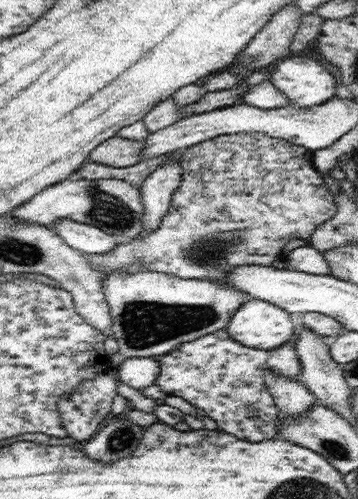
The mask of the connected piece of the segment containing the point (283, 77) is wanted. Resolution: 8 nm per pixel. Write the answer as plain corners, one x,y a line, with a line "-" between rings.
291,54
274,65
270,78
288,99
288,104
301,108
323,104
335,95
337,81
317,61

